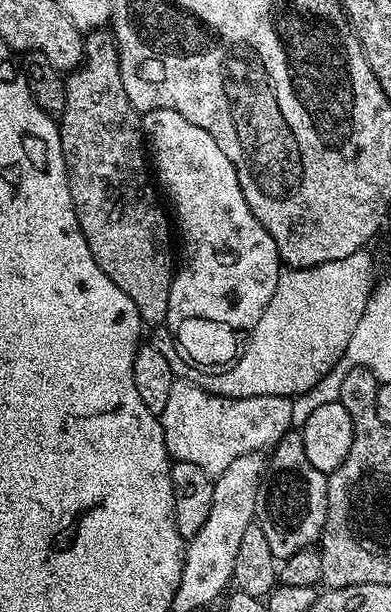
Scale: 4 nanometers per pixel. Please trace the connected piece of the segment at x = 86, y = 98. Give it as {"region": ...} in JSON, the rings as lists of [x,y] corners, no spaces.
{"region":[[[95,30],[85,33],[82,62],[65,77],[65,85],[66,97],[60,115],[60,146],[66,163],[72,206],[76,210],[80,230],[88,242],[88,250],[92,250],[96,266],[100,266],[100,270],[104,270],[104,274],[108,274],[108,278],[112,278],[112,282],[116,282],[116,286],[128,294],[128,298],[132,298],[143,325],[165,325],[168,294],[176,271],[176,252],[175,249],[174,252],[170,249],[172,224],[163,201],[158,201],[153,188],[146,186],[150,172],[144,149],[142,122],[132,102],[128,102],[128,94],[124,94],[124,82],[120,82],[118,44],[114,40],[113,31]]]}

